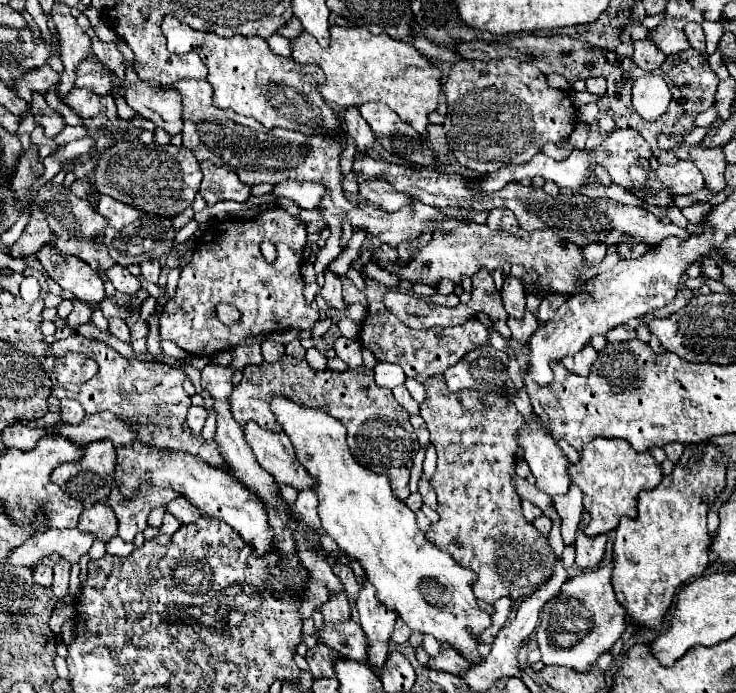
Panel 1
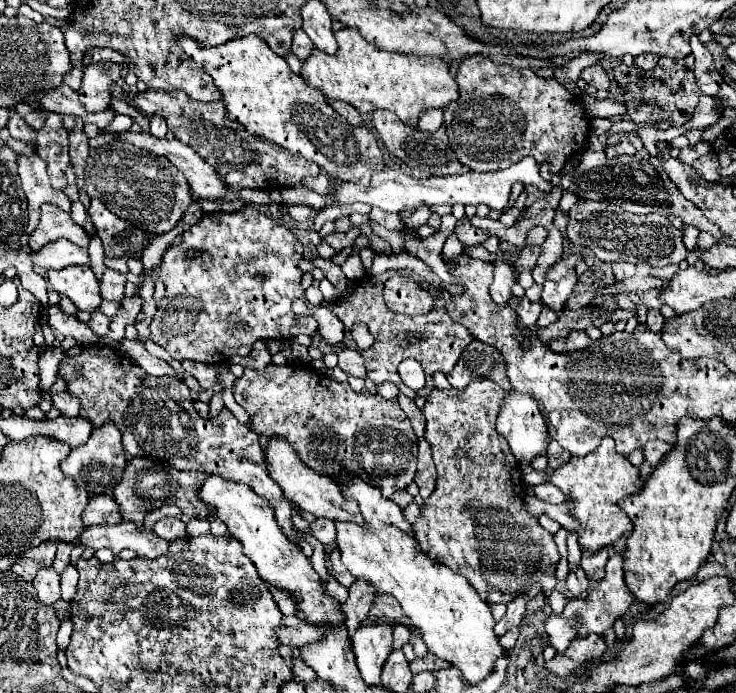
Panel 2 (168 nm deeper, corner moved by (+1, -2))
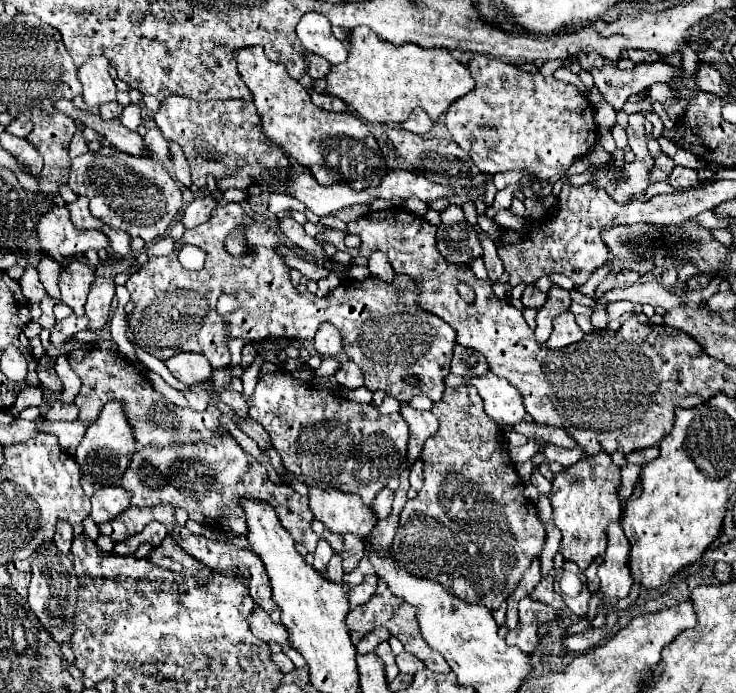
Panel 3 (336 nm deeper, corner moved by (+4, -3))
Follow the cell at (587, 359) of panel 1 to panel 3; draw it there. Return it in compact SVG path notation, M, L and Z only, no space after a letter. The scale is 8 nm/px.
M562 313L562 315L556 315L554 317L554 331L546 343L546 347L550 349L562 349L566 345L572 345L576 343L578 339L582 339L584 333L582 329L576 325L574 321L574 315L572 313Z

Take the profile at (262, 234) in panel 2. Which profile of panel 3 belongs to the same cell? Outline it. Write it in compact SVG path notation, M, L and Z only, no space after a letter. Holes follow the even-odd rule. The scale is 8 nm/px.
M238 203L218 207L210 221L188 229L176 247L186 243L206 251L206 265L200 271L184 269L178 261L178 253L172 253L168 257L150 257L150 261L126 281L134 303L128 327L134 333L134 343L148 355L166 361L166 357L182 351L202 353L212 367L218 369L230 363L228 337L244 339L246 343L282 337L312 340L320 323L332 323L342 333L344 351L362 369L370 391L380 389L400 403L420 393L432 401L442 399L446 389L444 379L450 375L456 333L440 317L416 305L418 287L410 283L410 277L396 275L394 283L384 283L376 277L364 281L346 277L340 287L322 299L310 291L298 293L290 281L284 259L274 251L274 247L282 243L280 237L264 223L248 217ZM242 225L246 227L248 247L254 247L254 253L232 257L224 247L224 239ZM222 293L234 295L240 301L240 309L224 317L218 315L216 299ZM406 377L418 377L418 385L408 385L404 381Z

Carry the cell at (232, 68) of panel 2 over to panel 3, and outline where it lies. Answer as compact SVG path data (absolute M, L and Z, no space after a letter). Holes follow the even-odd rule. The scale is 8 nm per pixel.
M262 47L242 49L234 53L234 59L238 63L238 73L242 81L254 95L254 105L262 119L266 141L278 145L286 155L290 155L300 165L310 169L310 173L320 185L332 185L338 181L348 183L356 191L376 185L374 179L384 175L386 163L366 123L362 123L354 113L348 111L332 113L318 109L310 101L308 91L288 75L284 65L270 61L264 55ZM324 157L338 157L340 159L338 169L328 167L324 163Z

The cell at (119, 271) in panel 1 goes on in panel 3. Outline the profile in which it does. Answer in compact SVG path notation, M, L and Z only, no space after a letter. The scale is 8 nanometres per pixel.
M98 277L90 289L86 303L88 331L100 331L110 317L110 305L114 299L114 283L108 277Z

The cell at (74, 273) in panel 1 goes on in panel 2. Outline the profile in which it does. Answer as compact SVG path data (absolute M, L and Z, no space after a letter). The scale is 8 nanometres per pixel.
M65 266L61 270L49 270L47 278L51 288L71 298L79 310L93 312L103 300L99 292L99 280L89 266Z

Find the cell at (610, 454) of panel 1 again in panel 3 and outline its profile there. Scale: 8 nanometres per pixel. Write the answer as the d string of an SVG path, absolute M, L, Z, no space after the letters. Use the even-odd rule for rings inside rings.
M598 453L586 465L574 465L566 473L560 473L552 481L552 513L554 523L562 531L560 541L560 555L566 561L574 561L580 571L584 571L590 561L606 551L606 527L614 521L620 521L620 499L616 495L616 489L620 485L620 479L616 479L620 473L612 465L610 455ZM578 469L578 473L576 473Z

